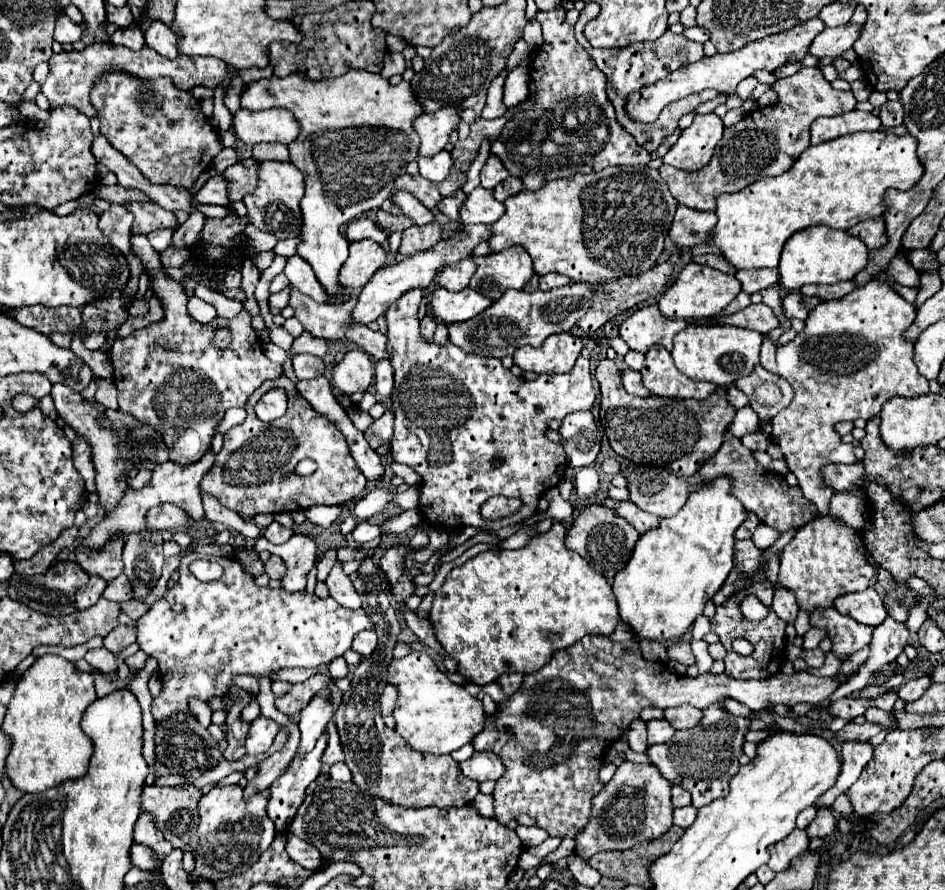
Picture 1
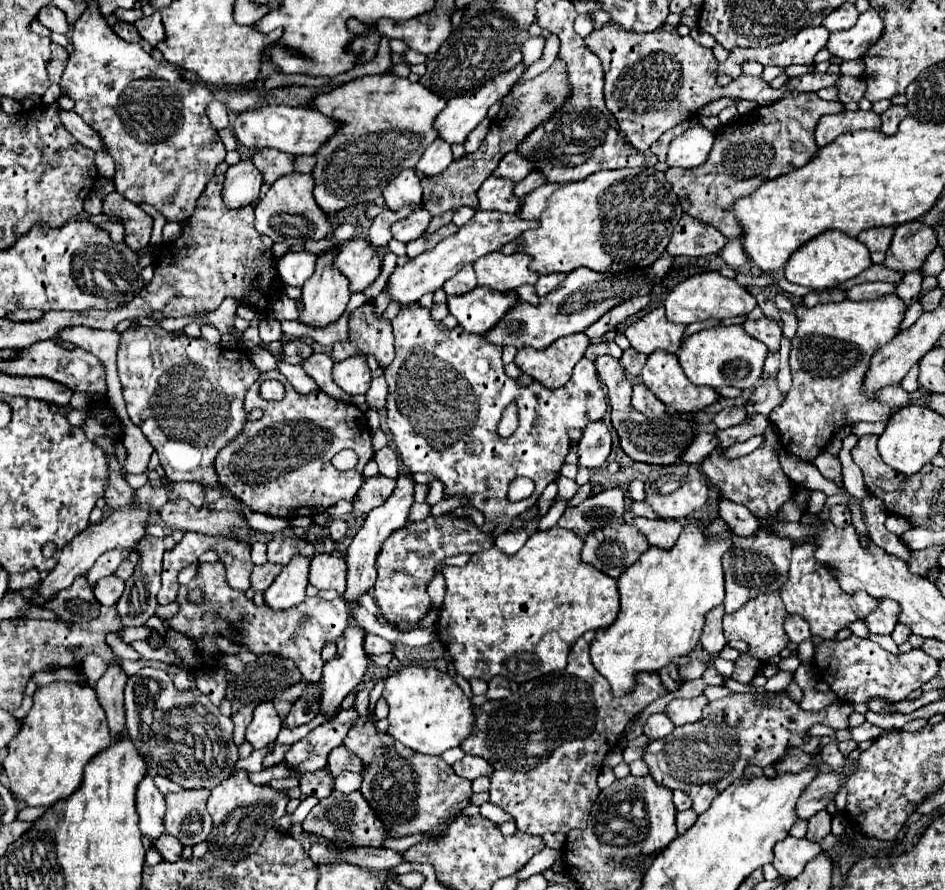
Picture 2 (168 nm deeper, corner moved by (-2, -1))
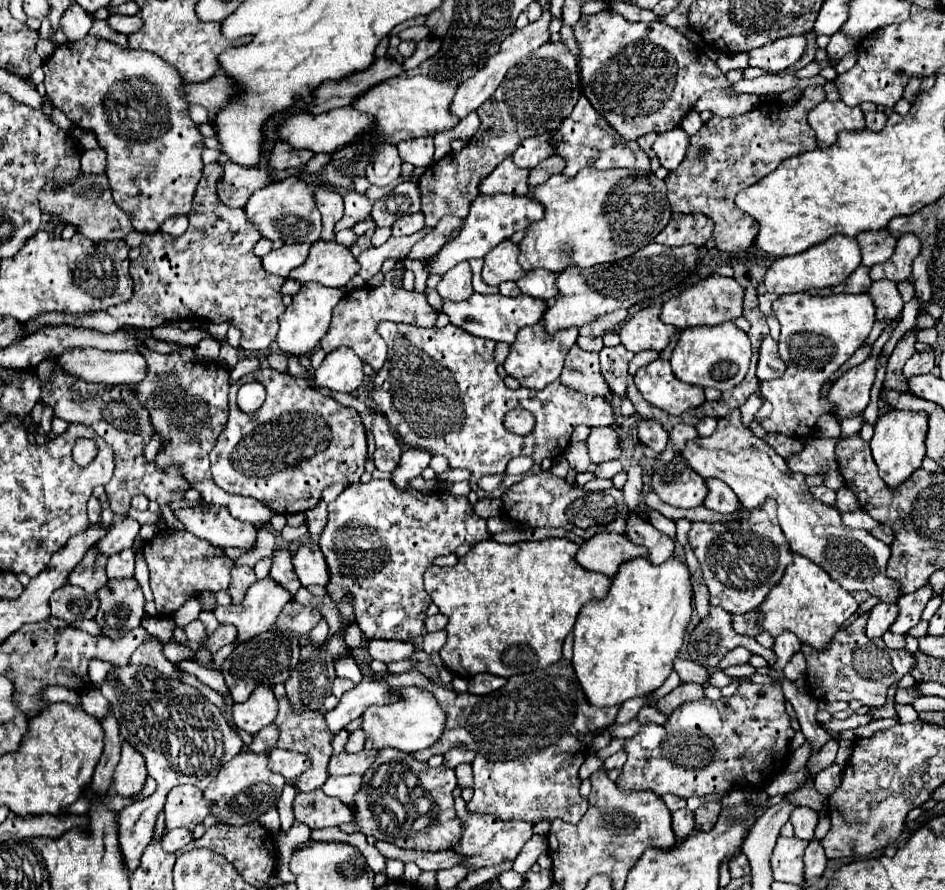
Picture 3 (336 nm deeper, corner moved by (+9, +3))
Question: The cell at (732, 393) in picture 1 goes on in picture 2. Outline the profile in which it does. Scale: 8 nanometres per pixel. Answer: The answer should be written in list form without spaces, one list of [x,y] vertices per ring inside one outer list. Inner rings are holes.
[[[740,406],[740,408],[728,408],[728,410],[722,410],[722,412],[718,412],[716,416],[714,416],[714,424],[718,426],[718,428],[730,428],[730,426],[736,426],[736,424],[740,424],[744,420],[744,406]]]

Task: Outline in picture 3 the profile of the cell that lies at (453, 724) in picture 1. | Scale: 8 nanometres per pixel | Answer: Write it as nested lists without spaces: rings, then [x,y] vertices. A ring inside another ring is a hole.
[[[403,686],[403,694],[399,694],[397,702],[385,706],[371,706],[363,714],[363,726],[367,734],[365,748],[397,748],[403,752],[417,752],[433,746],[445,728],[445,712],[437,706],[437,700],[429,690],[421,690],[417,686]]]

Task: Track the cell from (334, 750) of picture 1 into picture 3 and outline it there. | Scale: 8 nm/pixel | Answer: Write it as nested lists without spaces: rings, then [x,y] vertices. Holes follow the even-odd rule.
[[[361,750],[357,754],[341,752],[329,762],[329,774],[363,774],[375,760],[377,750]]]

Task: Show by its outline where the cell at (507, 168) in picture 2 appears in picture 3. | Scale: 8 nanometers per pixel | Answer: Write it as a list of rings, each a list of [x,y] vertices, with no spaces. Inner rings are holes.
[[[543,134],[543,136],[533,136],[533,138],[527,138],[525,142],[521,142],[517,152],[511,156],[511,160],[519,168],[531,170],[533,166],[537,166],[549,154],[553,154],[553,144],[551,144],[549,134]]]

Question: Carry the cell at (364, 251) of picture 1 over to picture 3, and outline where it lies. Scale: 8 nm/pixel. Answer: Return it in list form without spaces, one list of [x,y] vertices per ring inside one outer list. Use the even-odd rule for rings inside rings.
[[[317,240],[309,258],[289,274],[289,278],[299,282],[319,282],[323,286],[341,288],[359,272],[359,262],[353,252],[339,242]]]

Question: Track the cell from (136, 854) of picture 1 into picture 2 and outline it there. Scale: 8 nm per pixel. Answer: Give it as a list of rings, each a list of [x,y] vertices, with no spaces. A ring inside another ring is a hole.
[[[162,834],[152,846],[162,852],[166,862],[178,862],[182,858],[182,848],[184,846],[180,842],[176,842],[176,838],[172,838],[170,834]]]

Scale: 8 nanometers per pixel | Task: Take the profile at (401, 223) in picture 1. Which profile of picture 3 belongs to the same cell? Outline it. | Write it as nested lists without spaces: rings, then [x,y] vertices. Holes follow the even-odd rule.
[[[421,212],[417,214],[409,214],[405,218],[399,218],[393,226],[391,226],[391,236],[409,236],[417,230],[421,230],[425,226],[425,216]]]

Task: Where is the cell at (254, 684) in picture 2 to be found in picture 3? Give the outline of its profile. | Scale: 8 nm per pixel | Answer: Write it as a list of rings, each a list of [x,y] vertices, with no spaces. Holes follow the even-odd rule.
[[[263,632],[251,638],[249,642],[237,644],[235,650],[229,654],[229,658],[223,662],[221,674],[225,678],[233,704],[241,704],[245,702],[245,698],[249,698],[249,694],[253,694],[253,686],[283,684],[297,664],[299,664],[299,640],[295,634]]]

